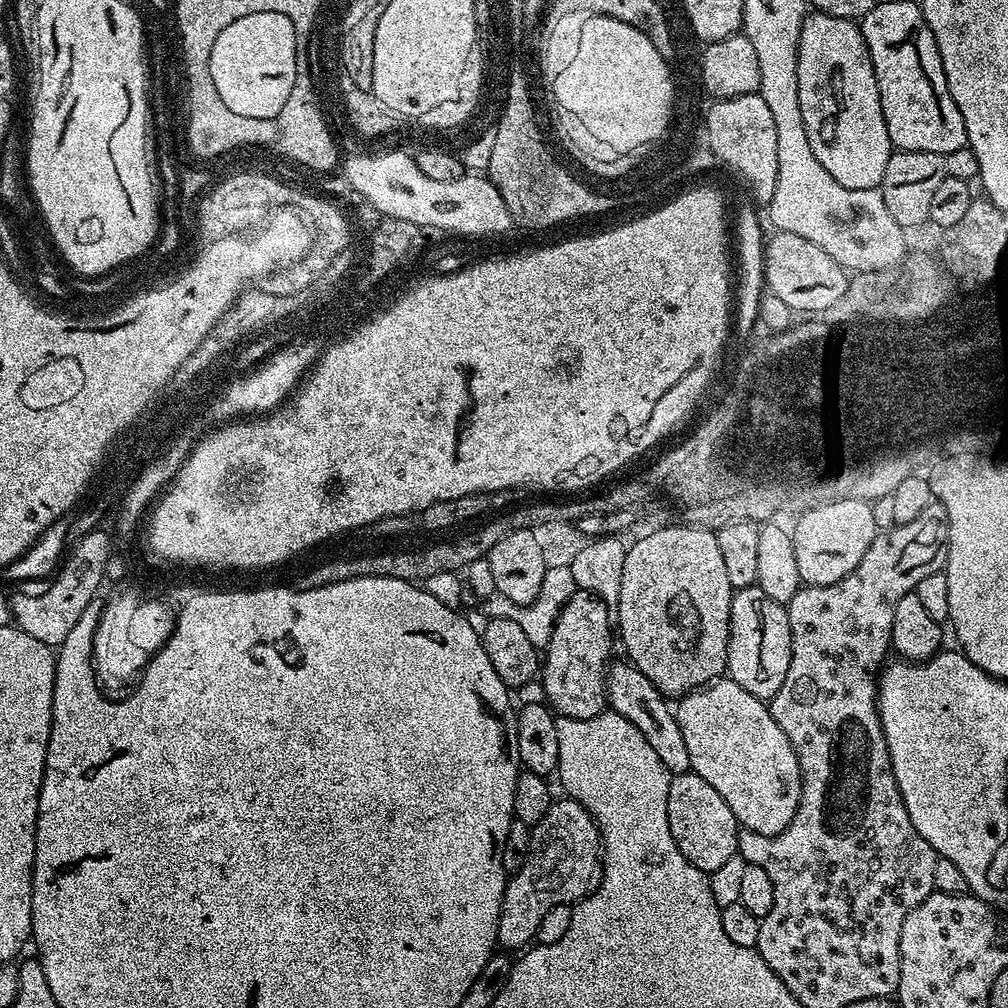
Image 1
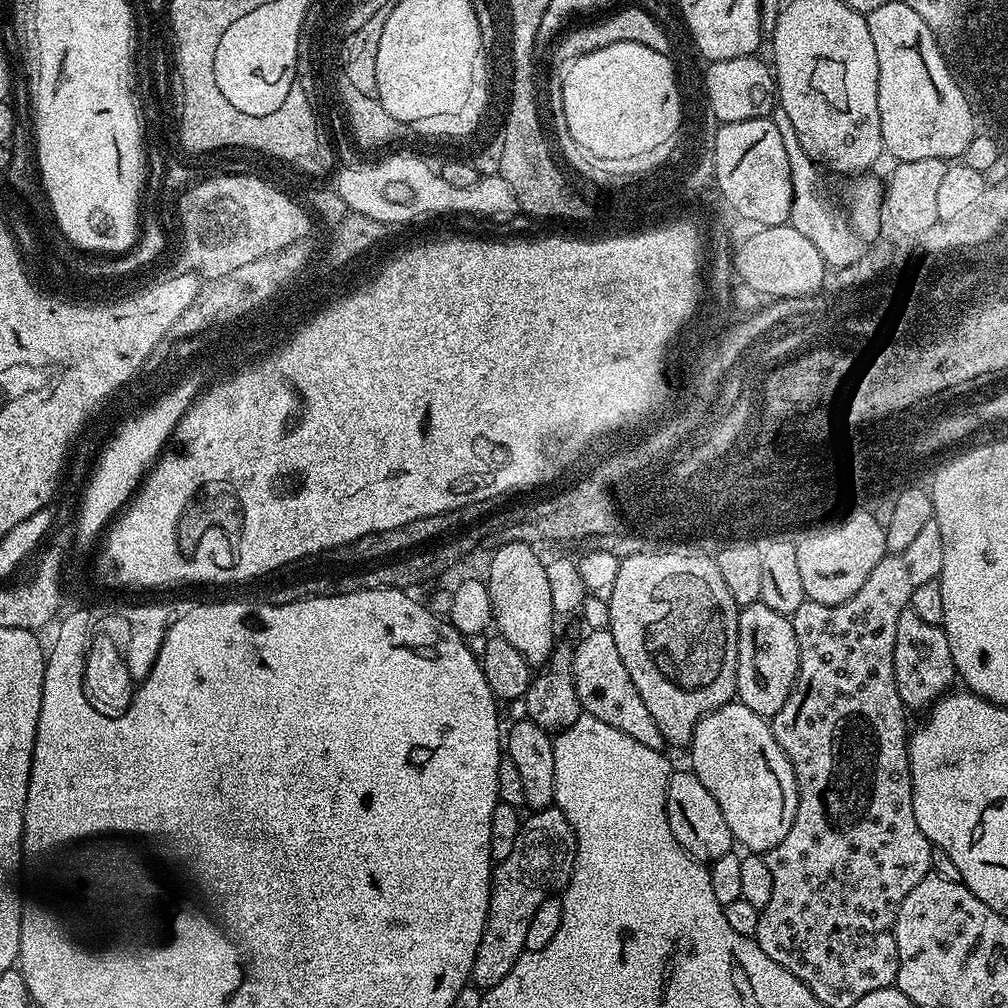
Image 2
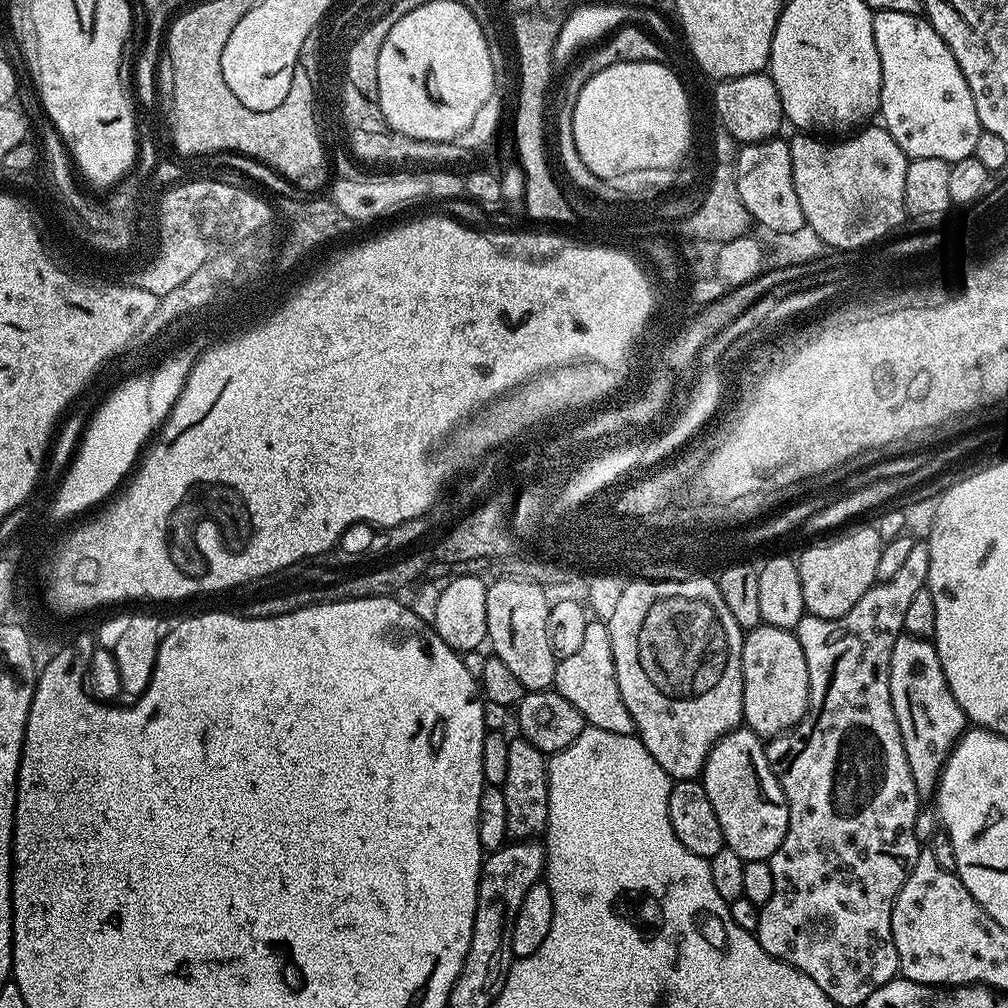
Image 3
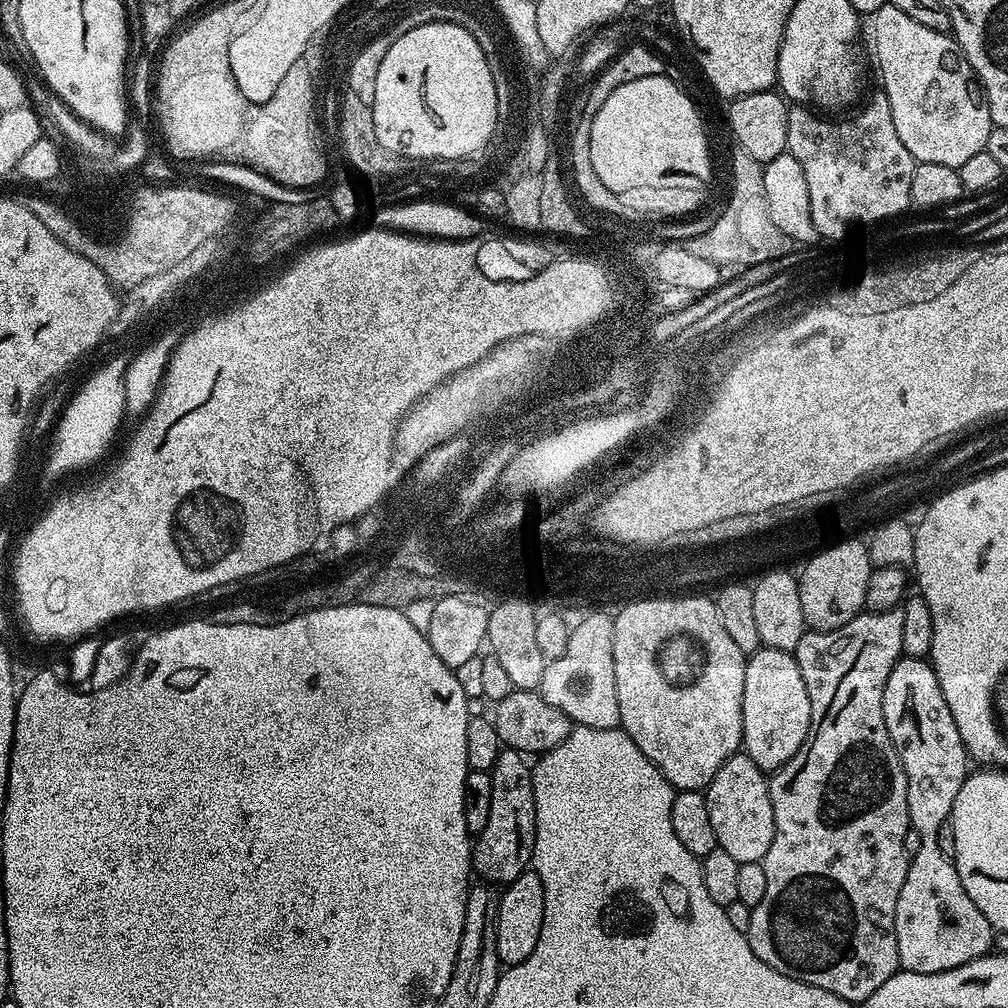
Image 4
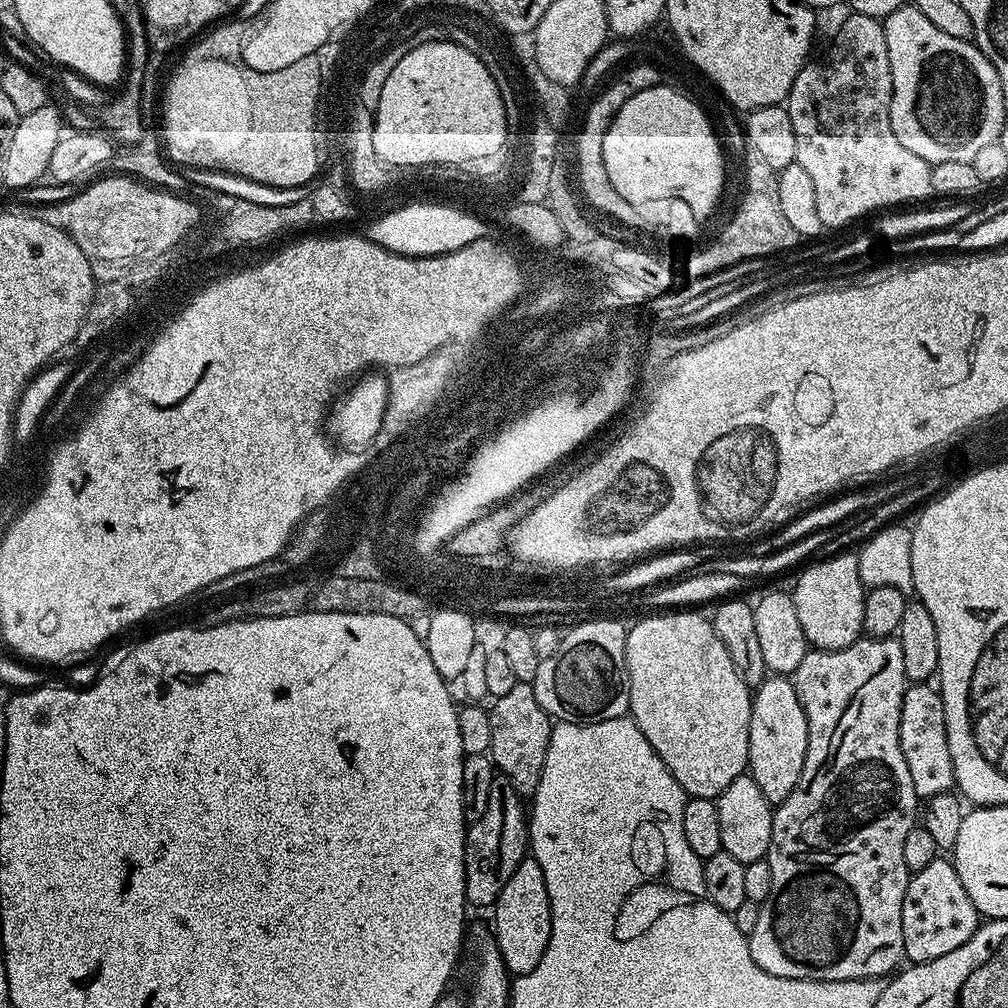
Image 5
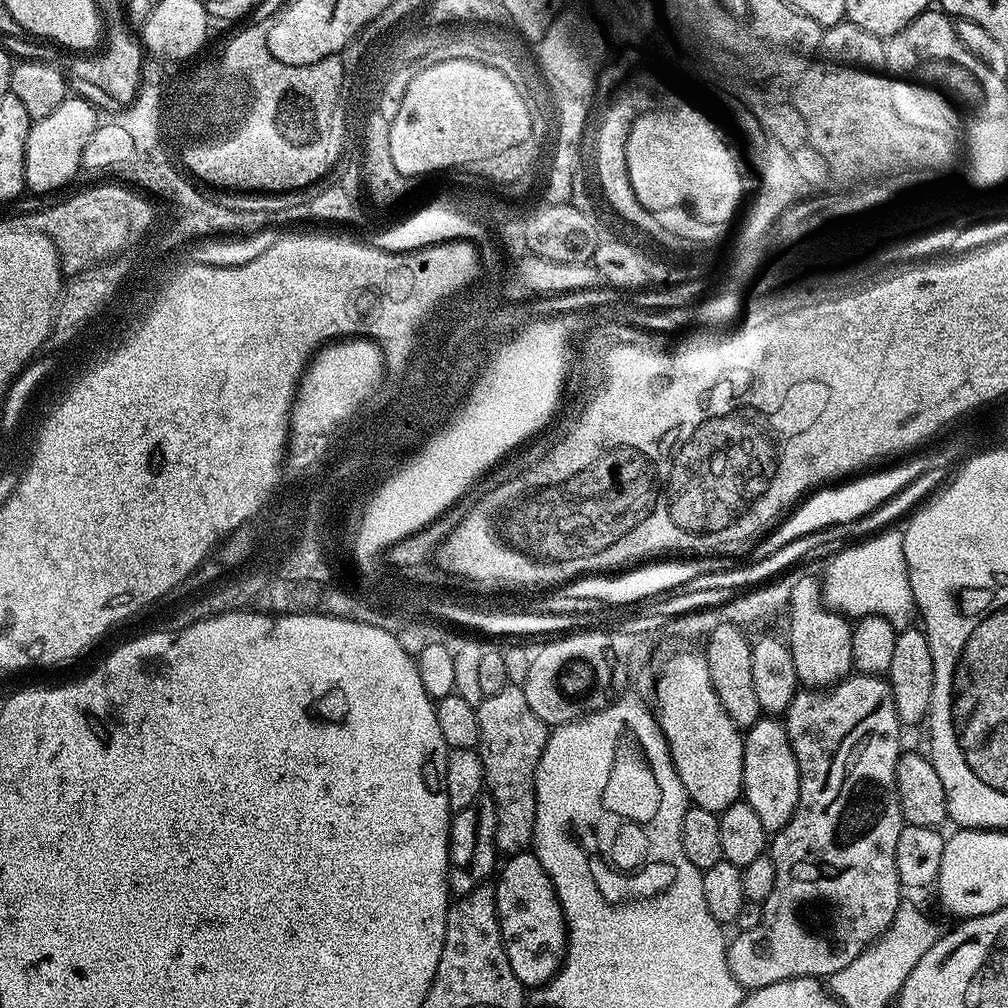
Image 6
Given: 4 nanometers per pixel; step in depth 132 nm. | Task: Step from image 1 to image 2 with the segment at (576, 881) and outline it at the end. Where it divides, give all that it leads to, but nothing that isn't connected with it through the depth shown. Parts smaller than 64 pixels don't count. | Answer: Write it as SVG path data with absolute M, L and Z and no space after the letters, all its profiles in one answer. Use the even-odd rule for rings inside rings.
M553 806L533 811L531 815L529 820L527 817L520 825L518 842L514 842L514 850L510 850L509 856L502 858L492 869L488 917L470 977L471 983L481 990L498 986L498 982L502 982L502 978L510 974L510 966L514 966L514 962L518 962L518 958L525 951L526 929L530 926L530 918L534 918L538 906L542 906L544 899L563 893L572 877L572 863L576 860L576 835L566 814L562 814L560 808Z

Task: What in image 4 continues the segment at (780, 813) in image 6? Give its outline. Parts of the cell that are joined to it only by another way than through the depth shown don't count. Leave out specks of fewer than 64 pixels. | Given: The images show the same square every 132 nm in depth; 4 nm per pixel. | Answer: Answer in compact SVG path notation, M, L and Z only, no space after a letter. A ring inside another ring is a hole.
M759 647L755 652L747 657L744 669L746 670L746 678L744 679L744 693L742 694L742 730L744 731L743 751L754 763L760 767L765 774L771 774L777 768L790 758L794 758L794 754L798 754L798 750L802 746L802 742L808 739L808 731L812 725L812 703L810 702L810 694L806 694L806 682L802 682L802 670L798 670L798 662L795 655L791 652L783 652L777 648Z

